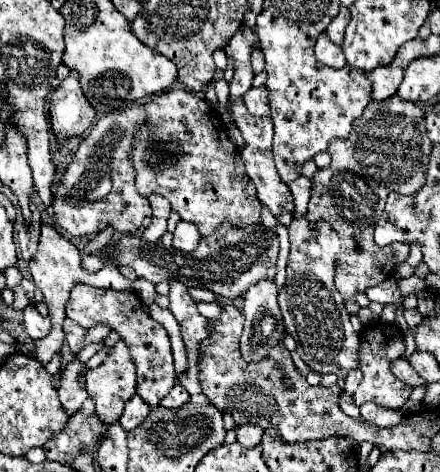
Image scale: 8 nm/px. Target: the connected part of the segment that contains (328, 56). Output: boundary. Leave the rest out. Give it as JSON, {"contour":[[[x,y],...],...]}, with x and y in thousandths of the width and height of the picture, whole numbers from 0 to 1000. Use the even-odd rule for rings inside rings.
{"contour":[[[730,72],[720,81],[720,93],[716,93],[716,123],[739,136],[739,140],[757,140],[757,144],[780,144],[789,131],[784,131],[784,119],[780,119],[780,106],[775,97],[757,93],[743,72]]]}

